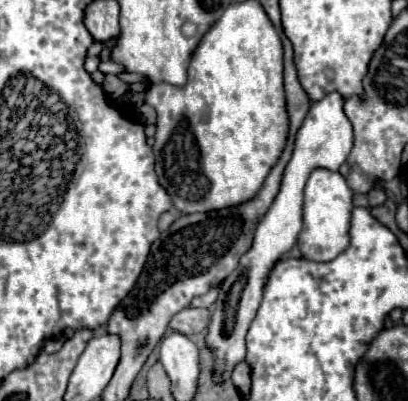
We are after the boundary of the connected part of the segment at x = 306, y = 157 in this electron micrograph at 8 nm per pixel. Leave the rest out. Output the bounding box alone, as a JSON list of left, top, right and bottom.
[205,92,353,384]

